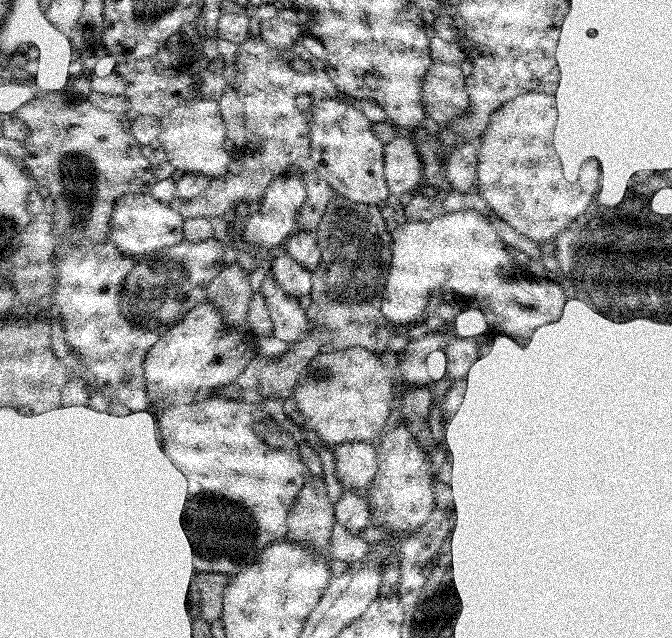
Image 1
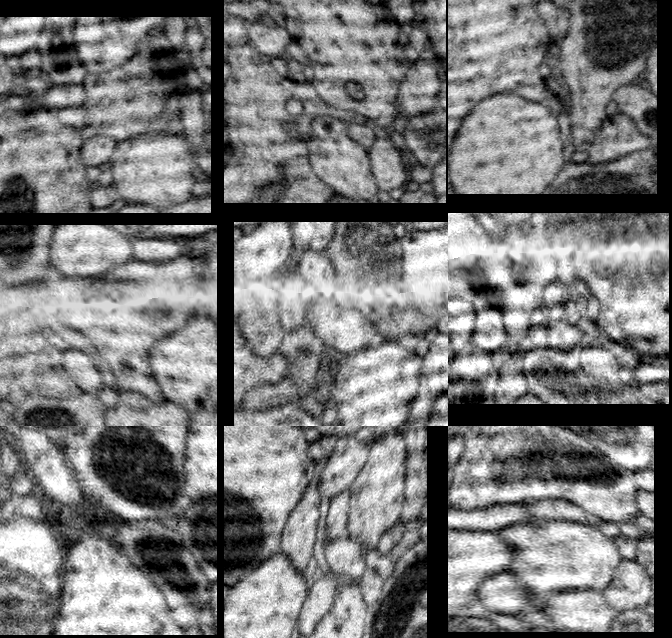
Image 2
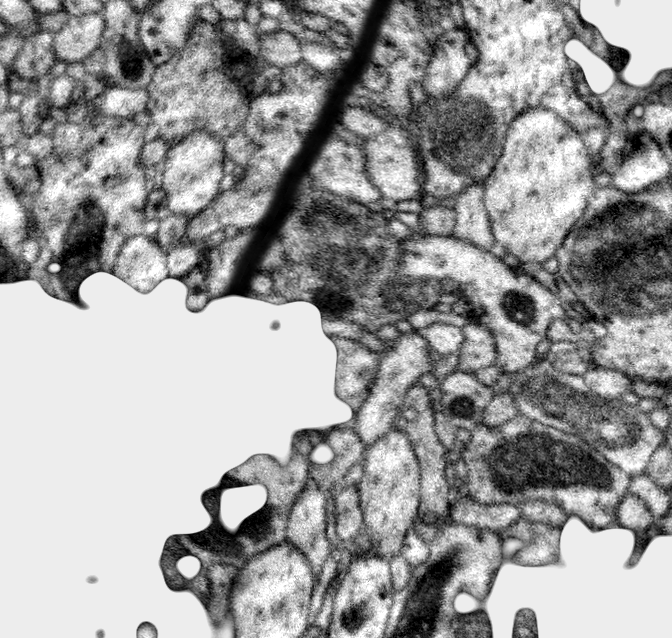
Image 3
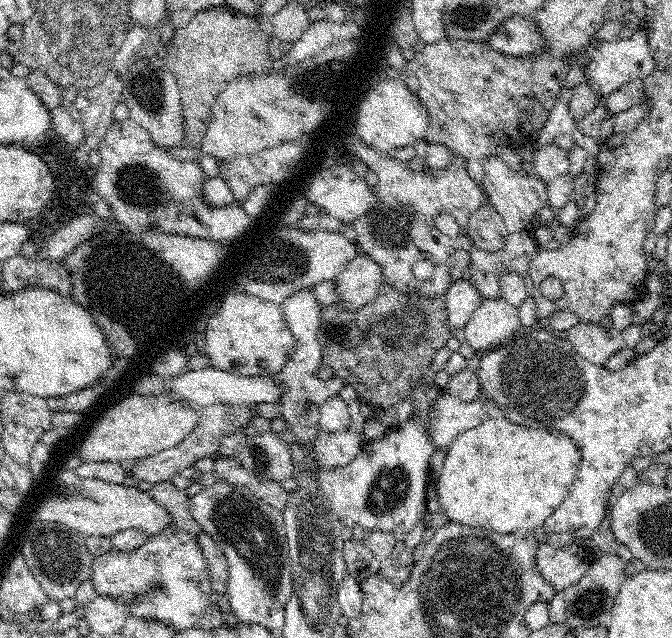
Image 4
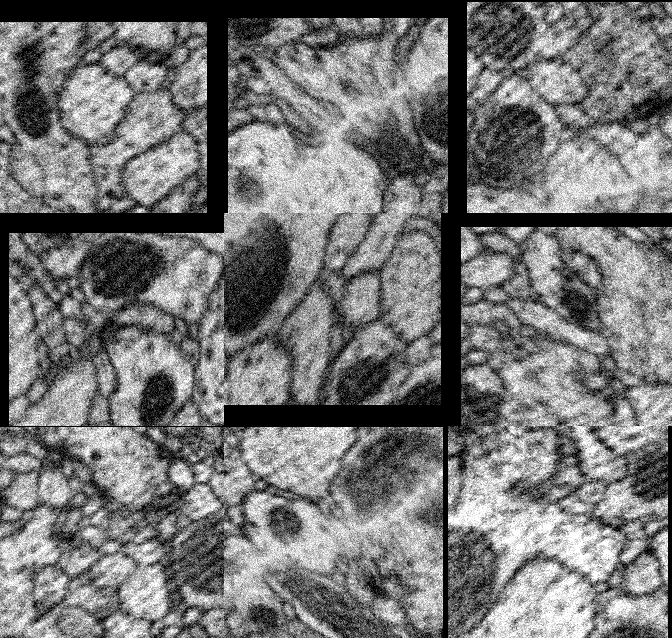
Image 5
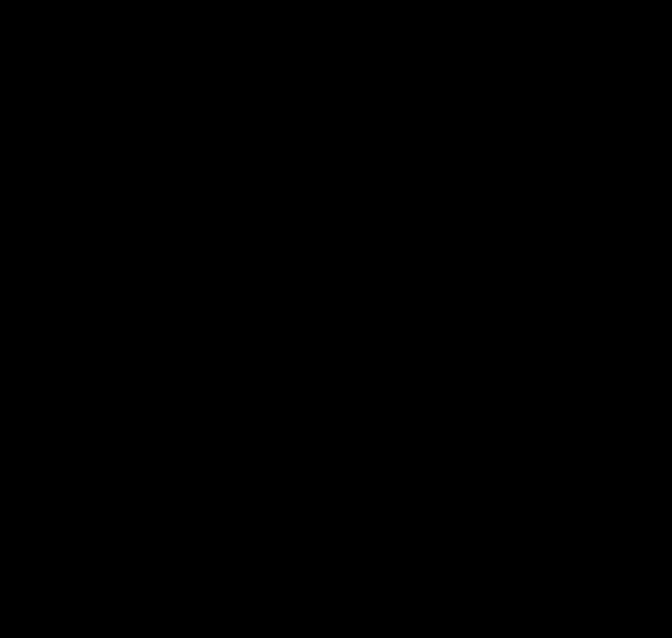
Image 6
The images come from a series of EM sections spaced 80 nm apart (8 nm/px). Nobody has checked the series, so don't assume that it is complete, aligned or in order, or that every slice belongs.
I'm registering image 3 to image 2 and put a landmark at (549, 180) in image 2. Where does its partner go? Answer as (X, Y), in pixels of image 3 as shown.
(577, 207)

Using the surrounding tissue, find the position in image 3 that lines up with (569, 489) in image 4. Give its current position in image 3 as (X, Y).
(570, 137)

